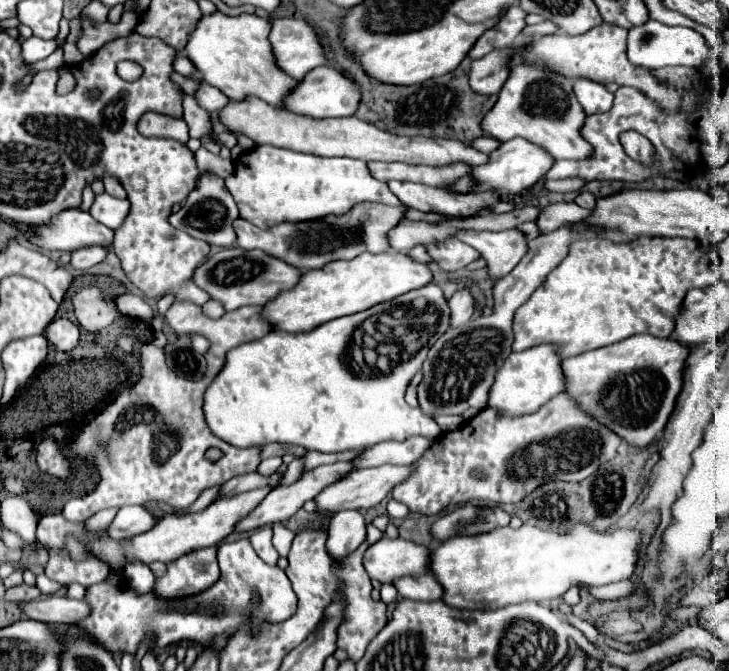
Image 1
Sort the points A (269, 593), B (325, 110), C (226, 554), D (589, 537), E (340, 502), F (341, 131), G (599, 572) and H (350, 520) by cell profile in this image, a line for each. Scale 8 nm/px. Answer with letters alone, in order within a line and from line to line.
A C
B
D G
E
F
H

